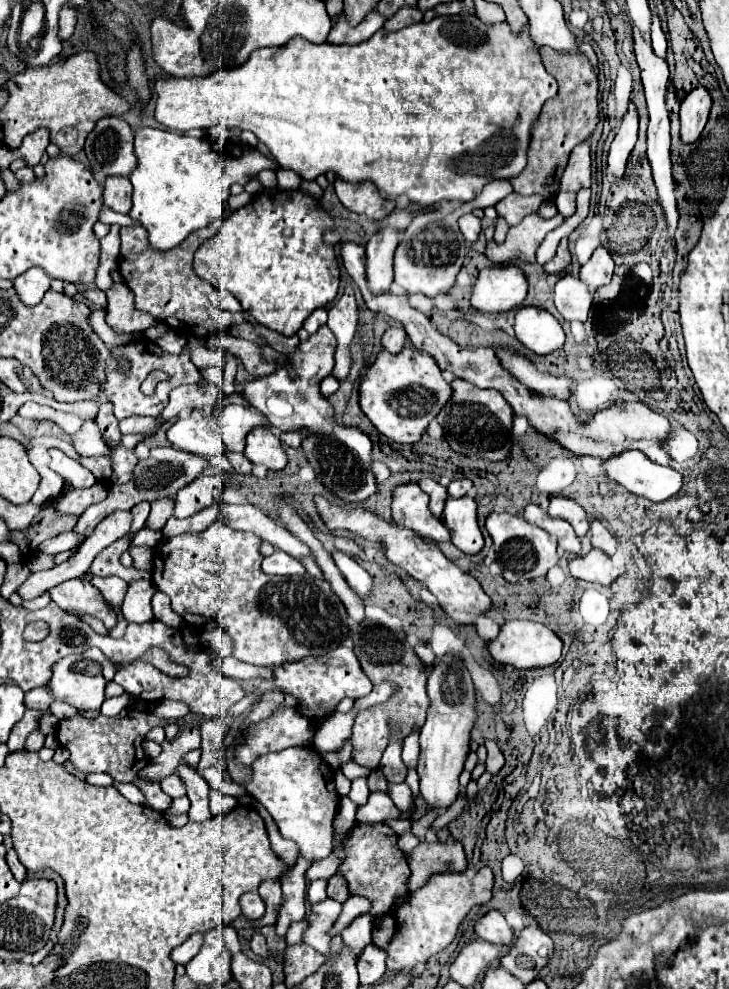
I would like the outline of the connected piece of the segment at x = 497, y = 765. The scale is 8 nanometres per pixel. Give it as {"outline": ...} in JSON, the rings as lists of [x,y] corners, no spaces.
{"outline":[[[485,741],[484,743],[487,749],[487,759],[485,765],[487,769],[491,771],[491,774],[494,776],[502,769],[505,764],[505,758],[499,745],[495,741]]]}

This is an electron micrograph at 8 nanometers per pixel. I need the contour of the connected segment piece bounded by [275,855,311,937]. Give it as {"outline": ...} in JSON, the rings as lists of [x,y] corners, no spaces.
{"outline":[[[299,855],[295,865],[285,875],[285,879],[281,879],[285,903],[279,913],[277,925],[275,925],[277,935],[281,935],[281,937],[287,933],[287,929],[293,921],[305,919],[305,913],[307,913],[307,909],[305,909],[305,887],[307,887],[305,873],[309,867],[311,867],[311,863],[307,863],[307,859],[303,859],[303,855]]]}

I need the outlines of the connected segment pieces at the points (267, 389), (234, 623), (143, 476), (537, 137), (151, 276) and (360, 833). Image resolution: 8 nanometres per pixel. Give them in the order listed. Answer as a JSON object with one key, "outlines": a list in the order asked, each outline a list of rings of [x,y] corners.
{"outlines":[[[[323,325],[307,341],[301,341],[299,347],[287,357],[287,363],[291,363],[295,375],[289,375],[287,367],[279,367],[271,375],[245,383],[241,395],[279,431],[311,431],[311,435],[303,441],[303,447],[313,447],[313,451],[305,457],[321,483],[345,503],[363,503],[363,495],[377,493],[371,471],[371,439],[357,427],[337,423],[333,417],[333,407],[319,391],[319,383],[333,371],[335,349],[337,339],[331,329]]],[[[221,521],[211,523],[203,533],[177,535],[165,539],[161,551],[155,553],[152,581],[157,591],[169,595],[171,609],[183,617],[187,625],[197,627],[199,633],[215,627],[215,620],[233,637],[235,659],[255,659],[255,665],[283,665],[307,655],[325,655],[337,649],[349,635],[347,611],[339,597],[331,591],[327,581],[315,577],[273,577],[261,571],[263,555],[259,553],[259,539],[247,531],[235,531]]],[[[157,447],[157,449],[151,449],[151,455],[147,459],[137,461],[135,469],[133,469],[133,477],[131,477],[129,483],[125,483],[125,485],[113,485],[111,487],[111,495],[107,495],[105,501],[91,505],[79,517],[79,523],[75,525],[75,533],[85,535],[85,537],[91,535],[93,529],[97,527],[97,523],[103,521],[115,509],[129,511],[133,505],[137,505],[141,501],[151,503],[151,501],[157,501],[157,499],[173,499],[175,493],[181,487],[185,487],[187,483],[191,483],[205,467],[207,467],[207,461],[201,459],[201,457],[195,457],[193,453],[179,451],[179,449],[173,449],[173,447]]],[[[539,47],[539,57],[549,75],[559,83],[555,99],[543,107],[535,127],[531,127],[531,141],[527,149],[527,167],[511,179],[513,191],[519,195],[541,195],[545,201],[553,201],[559,193],[559,181],[567,167],[569,153],[579,143],[587,141],[599,123],[597,109],[597,73],[581,51],[555,51],[551,47]]],[[[141,225],[121,229],[119,273],[135,295],[135,309],[155,315],[161,323],[183,337],[209,337],[215,333],[227,333],[229,327],[245,321],[241,313],[215,309],[209,303],[209,293],[213,287],[193,273],[193,253],[203,241],[205,237],[199,237],[199,231],[193,231],[183,243],[179,243],[179,247],[161,253],[147,245],[147,231],[143,231]]],[[[357,823],[351,833],[337,845],[337,849],[343,849],[347,853],[347,859],[341,863],[339,873],[345,875],[349,883],[349,895],[361,895],[371,901],[369,915],[377,917],[391,909],[393,901],[399,895],[405,895],[407,879],[409,879],[409,865],[403,855],[403,851],[397,847],[397,835],[391,827],[385,823],[373,823],[373,825],[361,825]]]]}

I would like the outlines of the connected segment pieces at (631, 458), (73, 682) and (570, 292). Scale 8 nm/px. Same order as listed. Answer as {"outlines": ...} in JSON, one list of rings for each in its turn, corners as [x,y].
{"outlines":[[[[627,451],[619,457],[605,461],[605,465],[611,481],[617,481],[627,491],[647,497],[655,503],[677,495],[683,485],[679,471],[651,463],[639,451]]],[[[91,647],[81,655],[71,655],[67,659],[61,659],[59,663],[55,663],[53,677],[47,683],[53,689],[49,691],[45,685],[37,687],[37,689],[25,693],[23,703],[27,703],[27,709],[47,709],[53,699],[59,699],[59,701],[65,701],[77,709],[99,709],[105,699],[105,687],[109,681],[113,681],[115,671],[119,667],[121,667],[119,663],[113,663],[111,659],[107,659],[97,647]]],[[[563,275],[555,283],[555,307],[557,311],[567,319],[567,321],[585,321],[593,303],[593,295],[589,293],[587,285],[573,277],[573,275]]]]}

